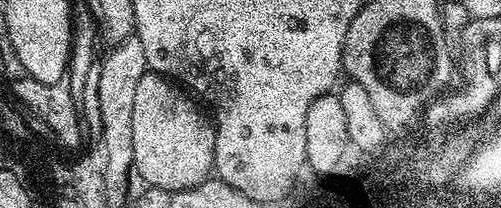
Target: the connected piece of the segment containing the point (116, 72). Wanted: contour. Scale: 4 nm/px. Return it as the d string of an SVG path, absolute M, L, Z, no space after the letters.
M132 34L120 44L110 49L111 53L103 60L99 68L99 81L95 84L95 104L99 107L98 131L107 128L107 148L111 148L111 160L107 160L104 182L107 186L123 184L127 175L132 175L133 158L133 102L137 95L137 86L141 78L148 75L145 50L138 36Z

